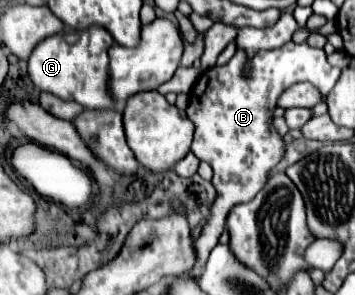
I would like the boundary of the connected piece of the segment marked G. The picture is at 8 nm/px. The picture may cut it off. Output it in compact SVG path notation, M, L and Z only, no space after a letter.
M87 27L83 31L65 29L63 33L49 35L33 49L29 57L29 77L39 91L51 93L59 99L71 99L81 103L85 109L113 109L105 95L105 71L107 71L107 49L113 45L113 37L103 27Z

